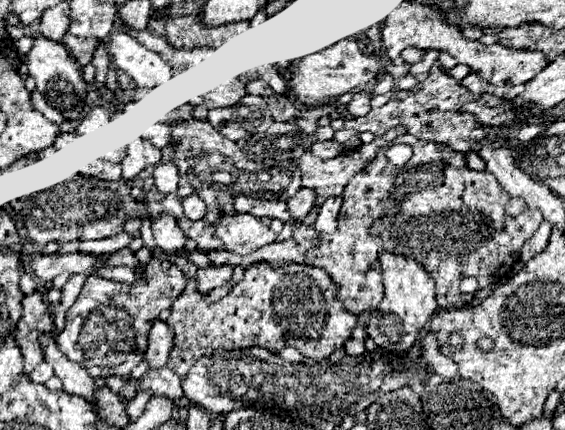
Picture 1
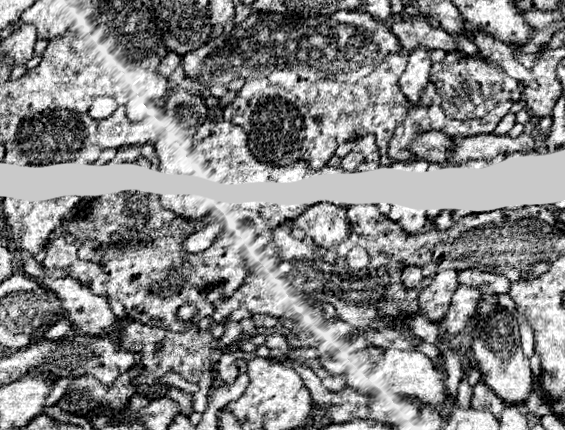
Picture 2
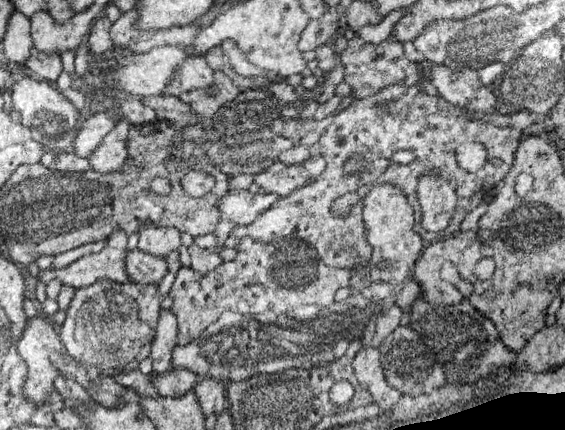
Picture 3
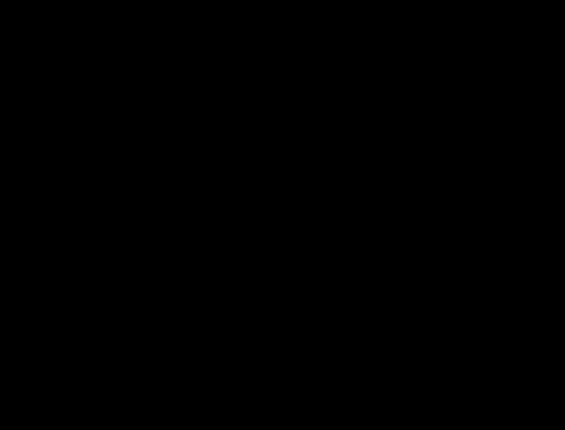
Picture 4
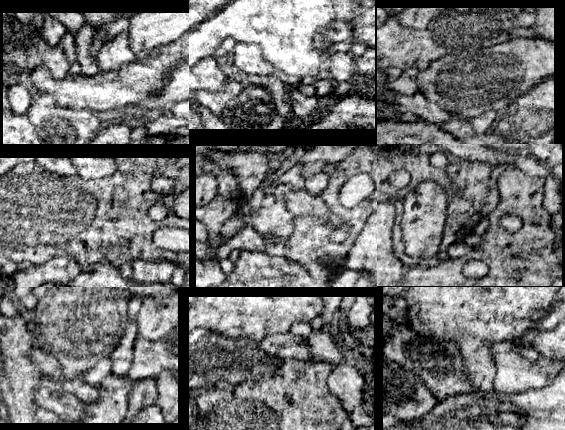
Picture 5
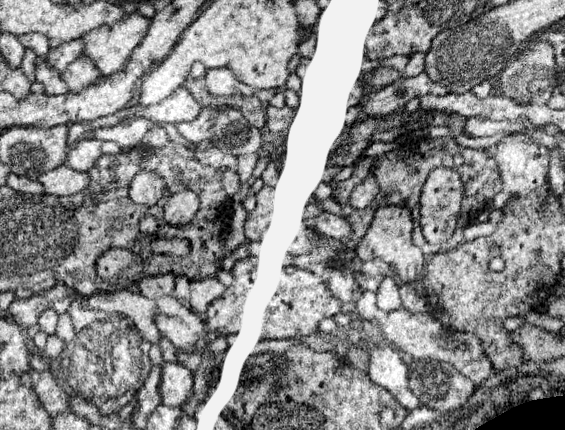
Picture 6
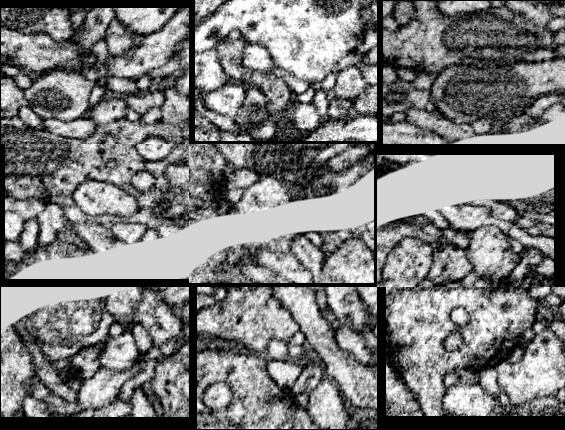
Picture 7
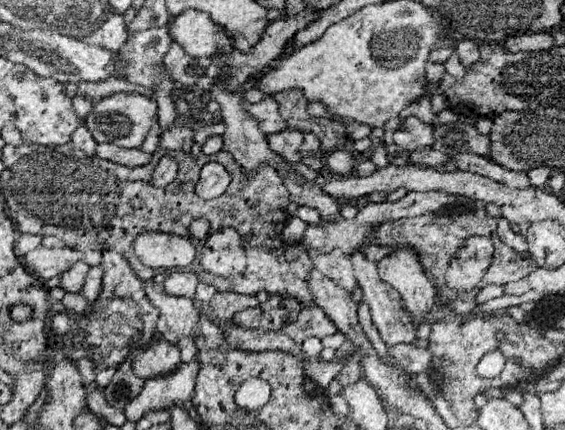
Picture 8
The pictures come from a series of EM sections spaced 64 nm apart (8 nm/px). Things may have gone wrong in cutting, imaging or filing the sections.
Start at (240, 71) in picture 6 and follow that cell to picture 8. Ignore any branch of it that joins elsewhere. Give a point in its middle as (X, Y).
(369, 68)

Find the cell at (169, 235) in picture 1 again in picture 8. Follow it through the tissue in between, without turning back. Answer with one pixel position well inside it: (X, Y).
(179, 284)

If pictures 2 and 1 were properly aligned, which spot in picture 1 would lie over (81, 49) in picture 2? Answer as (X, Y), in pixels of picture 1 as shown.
(508, 400)

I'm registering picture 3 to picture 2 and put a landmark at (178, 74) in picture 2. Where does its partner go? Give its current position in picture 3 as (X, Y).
(400, 303)

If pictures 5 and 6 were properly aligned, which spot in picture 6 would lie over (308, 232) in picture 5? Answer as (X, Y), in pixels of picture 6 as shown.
(319, 239)

